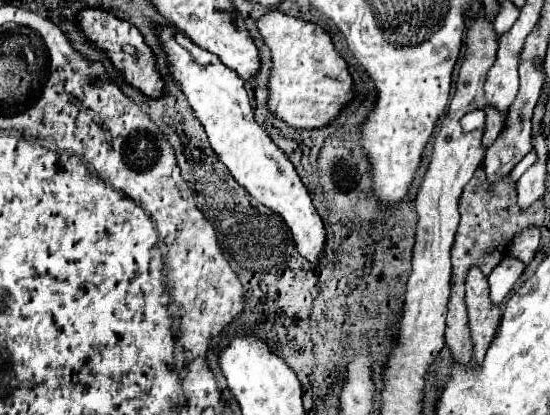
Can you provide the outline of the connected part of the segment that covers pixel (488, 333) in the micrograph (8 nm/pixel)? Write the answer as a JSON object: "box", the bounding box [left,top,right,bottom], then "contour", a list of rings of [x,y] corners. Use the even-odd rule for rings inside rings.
{"box":[465,267,501,365],"contour":[[[477,267],[469,271],[465,291],[467,291],[465,301],[467,301],[467,311],[469,311],[471,339],[475,343],[475,349],[473,349],[475,363],[481,365],[481,359],[485,359],[485,351],[491,345],[491,339],[497,333],[497,327],[501,323],[501,309],[491,303],[489,283]]]}

